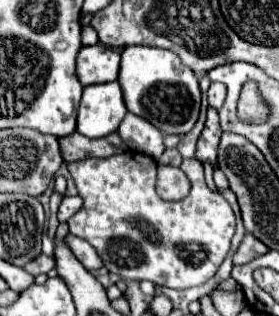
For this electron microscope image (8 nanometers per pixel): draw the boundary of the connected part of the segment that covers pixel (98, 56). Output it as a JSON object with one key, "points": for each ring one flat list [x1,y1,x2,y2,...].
{"points":[[100,42,94,46,84,46,78,54,76,72,84,86,114,82,118,80,118,70,120,70,120,52]]}

